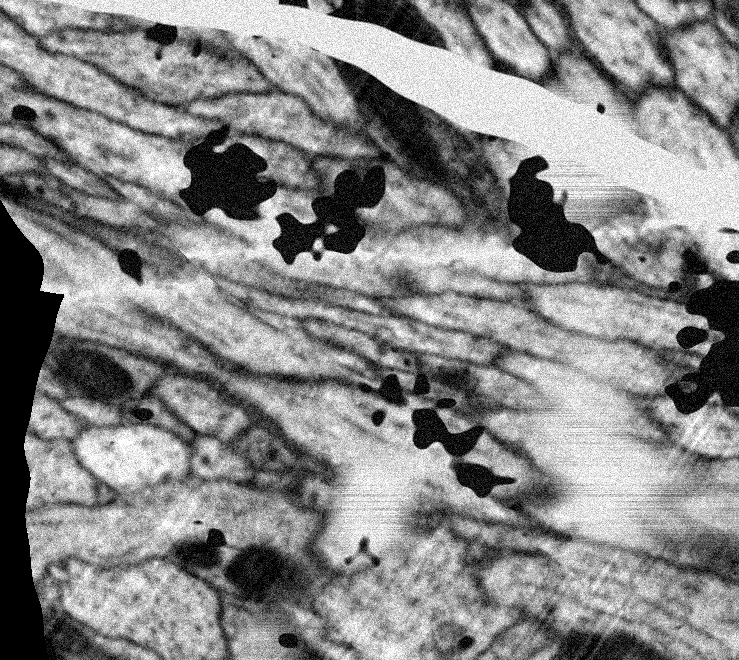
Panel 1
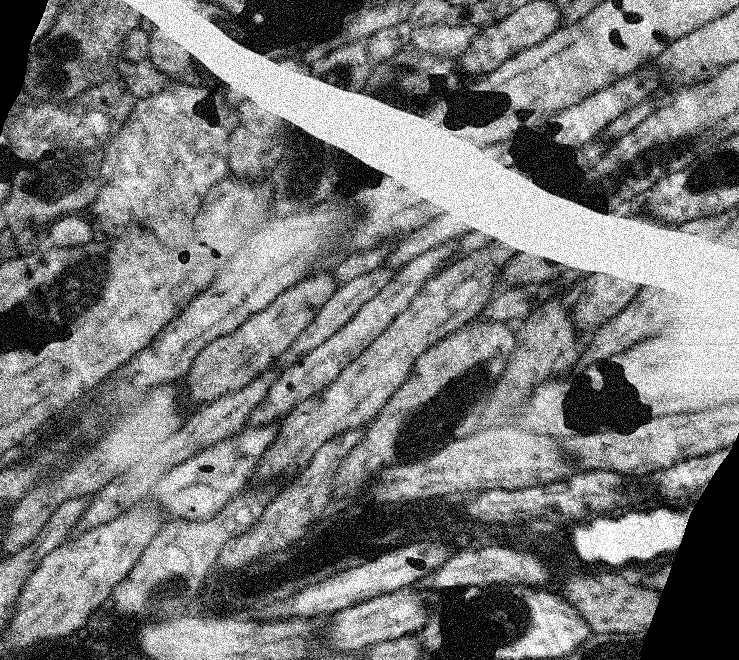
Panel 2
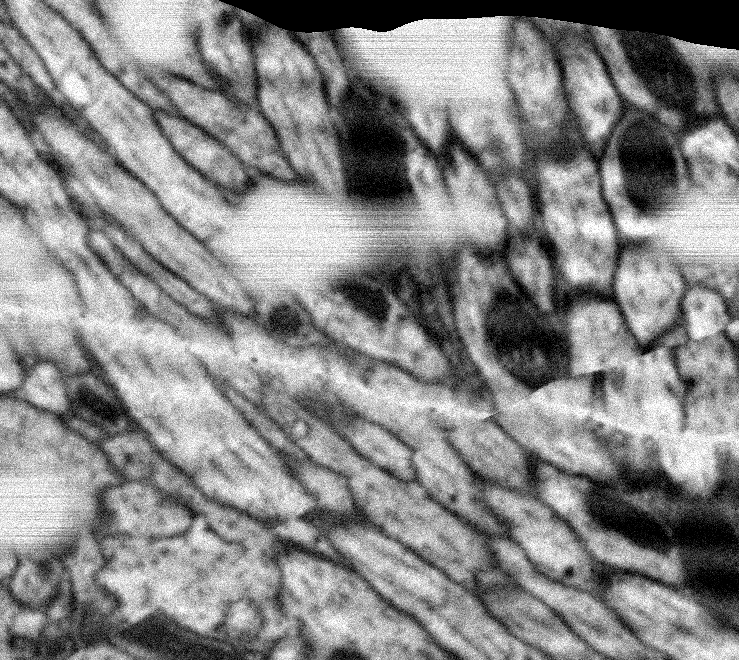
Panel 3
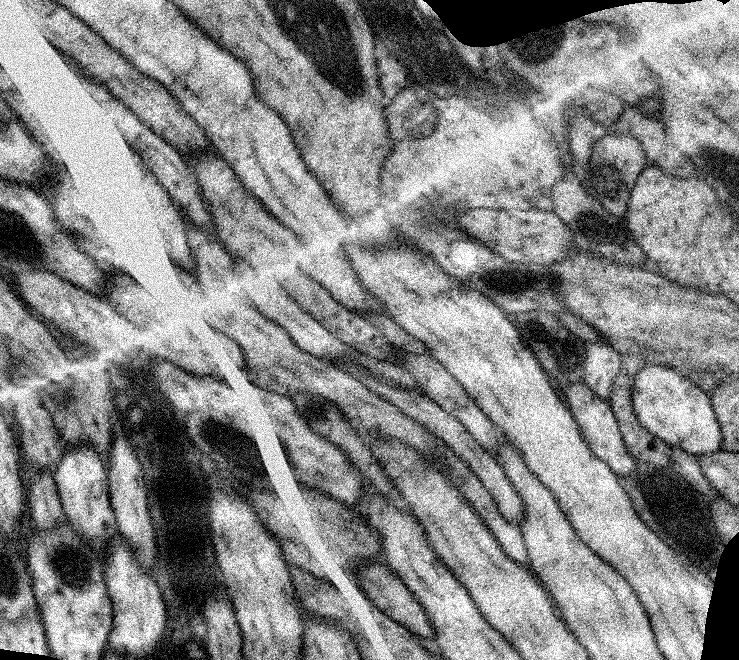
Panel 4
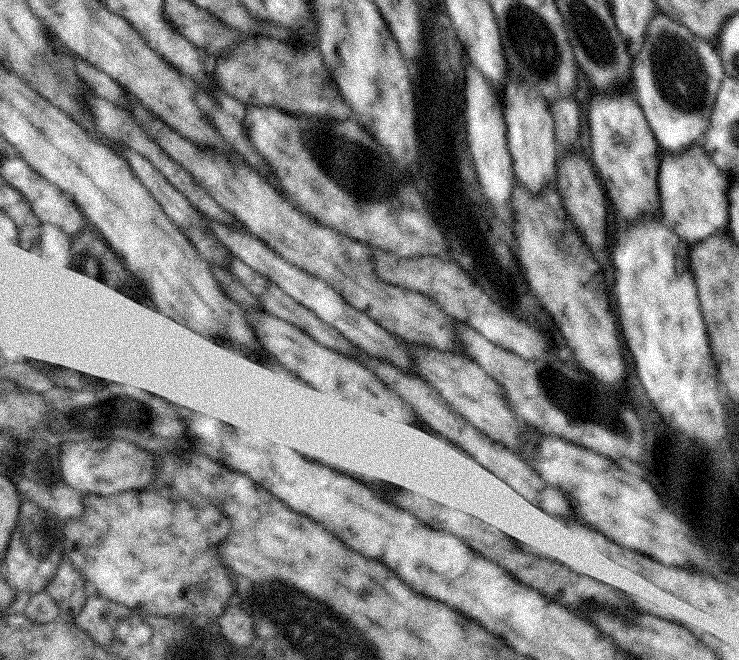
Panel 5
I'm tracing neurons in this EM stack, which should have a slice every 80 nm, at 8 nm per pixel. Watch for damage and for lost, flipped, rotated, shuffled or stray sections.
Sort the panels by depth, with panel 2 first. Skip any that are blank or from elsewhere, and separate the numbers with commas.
2, 5, 4, 3, 1

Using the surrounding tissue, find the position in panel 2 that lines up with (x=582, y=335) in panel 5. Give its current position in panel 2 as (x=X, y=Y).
(x=210, y=638)

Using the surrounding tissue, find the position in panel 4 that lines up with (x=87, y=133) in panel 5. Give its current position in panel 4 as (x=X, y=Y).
(x=551, y=502)

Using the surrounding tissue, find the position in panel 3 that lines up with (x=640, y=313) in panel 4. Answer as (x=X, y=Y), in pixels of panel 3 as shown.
(x=2, y=441)

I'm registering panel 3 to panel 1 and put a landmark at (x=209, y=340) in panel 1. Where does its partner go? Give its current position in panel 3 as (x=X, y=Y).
(x=67, y=275)

